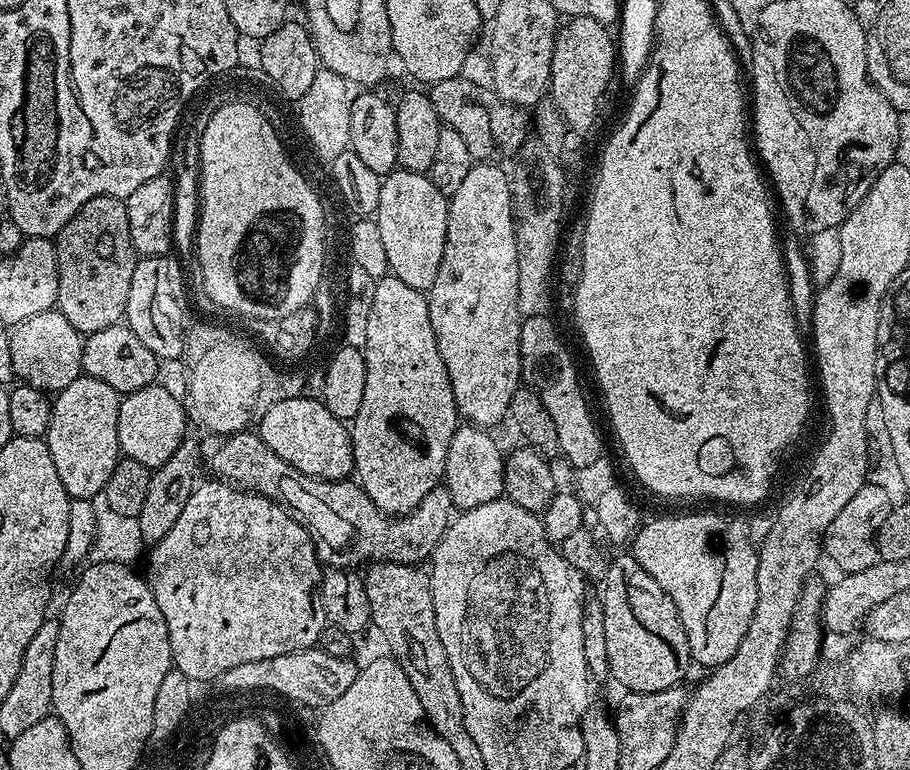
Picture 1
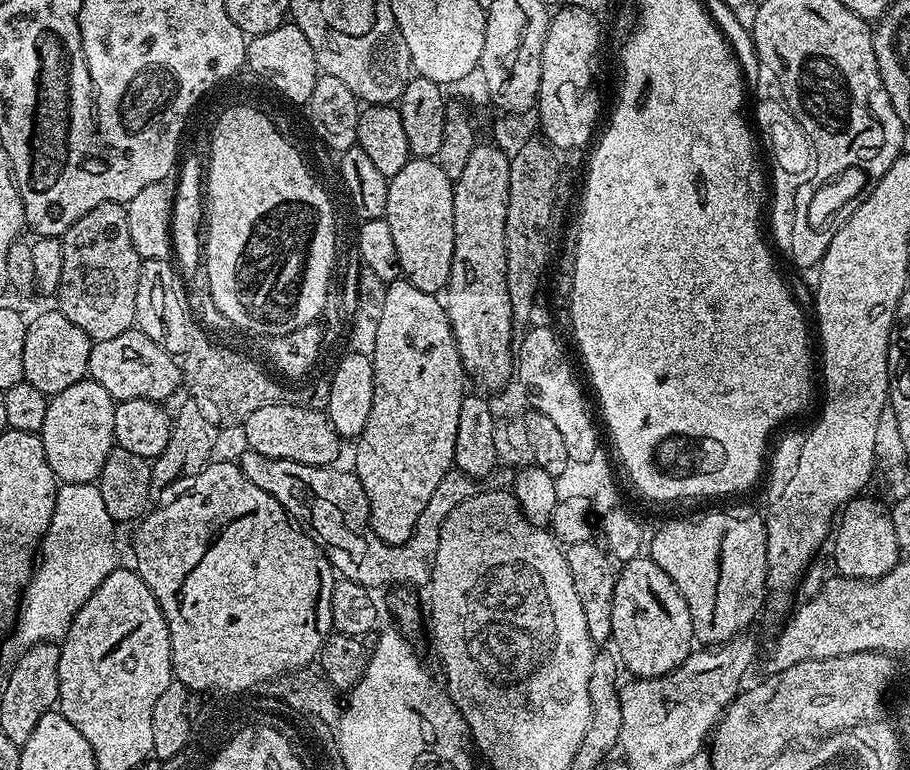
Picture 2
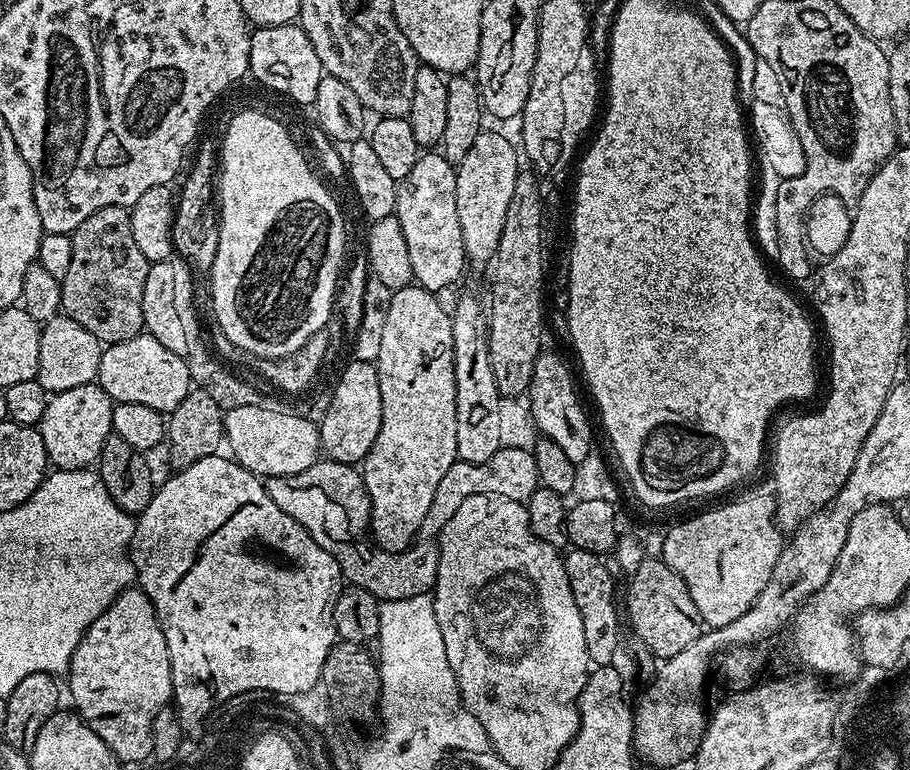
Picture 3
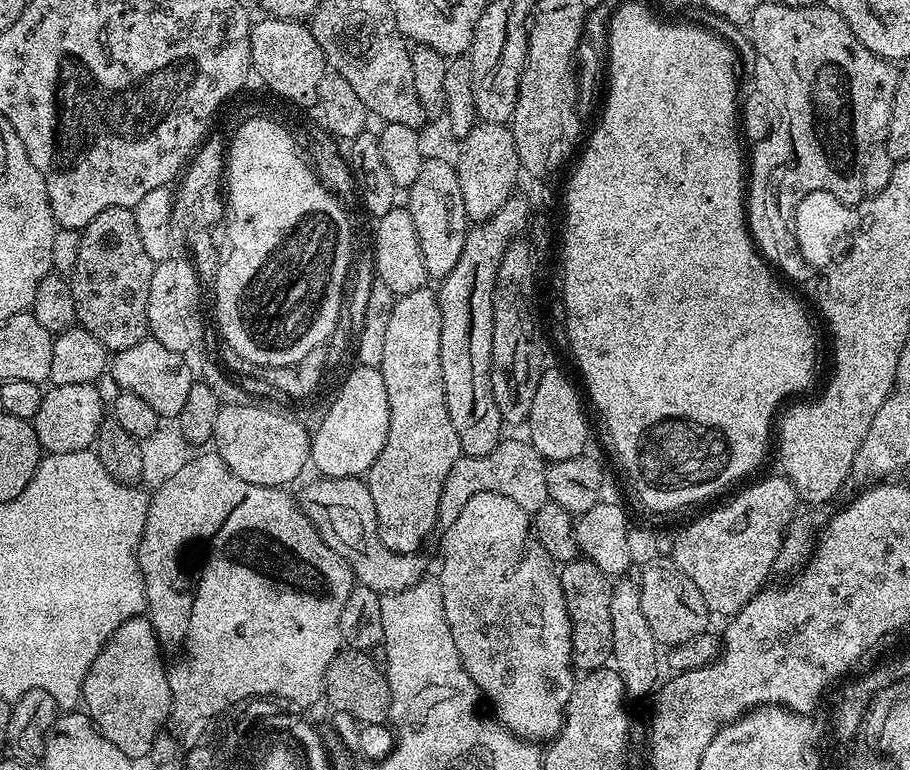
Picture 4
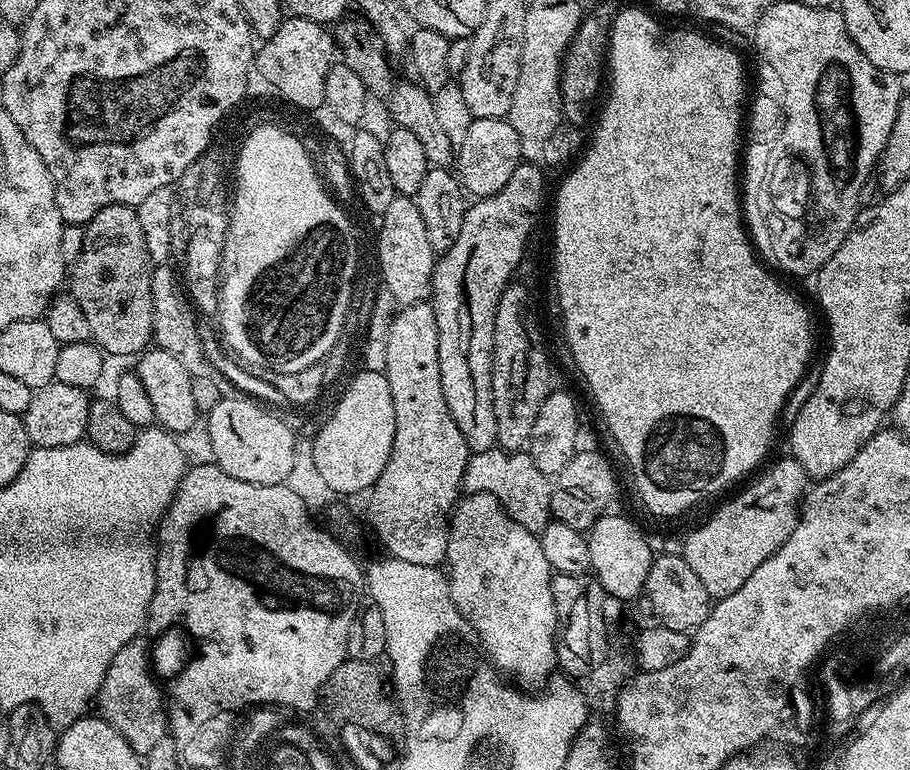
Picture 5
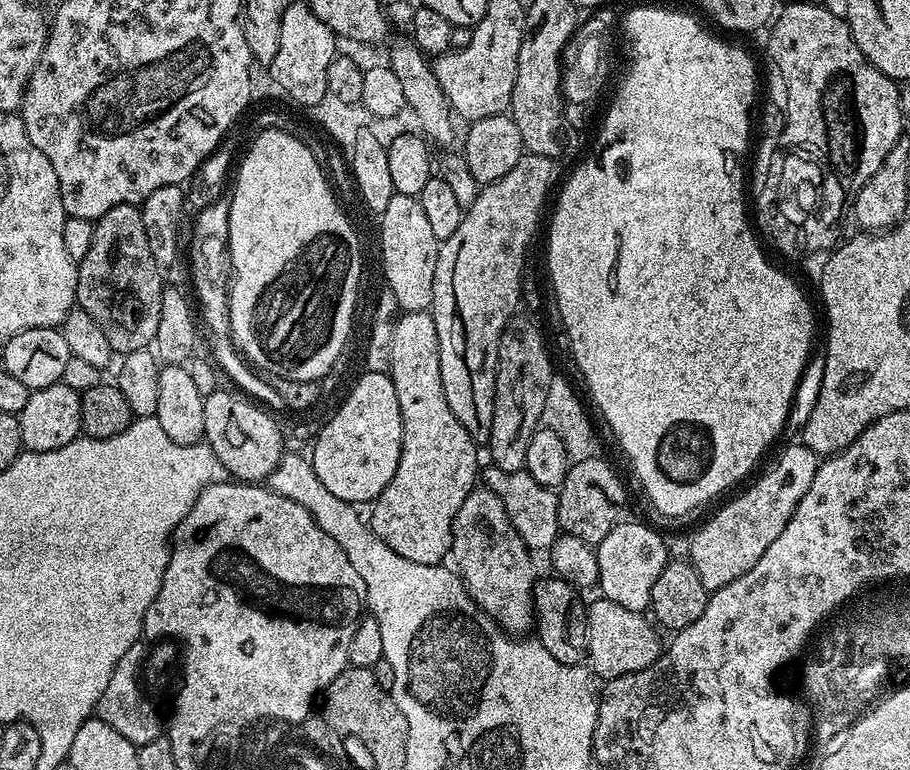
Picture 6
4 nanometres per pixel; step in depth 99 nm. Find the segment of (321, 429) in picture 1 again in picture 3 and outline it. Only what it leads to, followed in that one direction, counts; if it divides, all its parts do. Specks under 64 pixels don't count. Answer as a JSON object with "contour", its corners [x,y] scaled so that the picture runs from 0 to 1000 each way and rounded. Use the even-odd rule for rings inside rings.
{"contour":[[[289,523],[263,527],[246,538],[246,571],[255,581],[254,591],[260,603],[265,603],[279,617],[318,618],[332,616],[353,596],[352,557],[348,547],[337,545],[325,535],[307,535],[303,530],[289,530]]]}

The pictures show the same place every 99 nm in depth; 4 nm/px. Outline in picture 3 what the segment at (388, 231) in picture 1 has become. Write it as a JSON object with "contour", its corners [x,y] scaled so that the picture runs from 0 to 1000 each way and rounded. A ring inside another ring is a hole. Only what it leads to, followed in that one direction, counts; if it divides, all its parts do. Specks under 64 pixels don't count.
{"contour":[[[470,195],[463,200],[455,210],[455,217],[451,221],[451,226],[446,226],[446,231],[438,235],[435,240],[435,274],[433,277],[437,283],[437,294],[442,294],[442,305],[446,309],[446,326],[451,330],[451,351],[453,352],[453,362],[470,379],[480,382],[487,381],[487,374],[492,374],[505,357],[510,353],[510,343],[512,344],[512,334],[510,330],[510,316],[508,314],[508,292],[503,290],[503,257],[501,256],[501,219],[497,212],[487,203],[482,196]]]}

